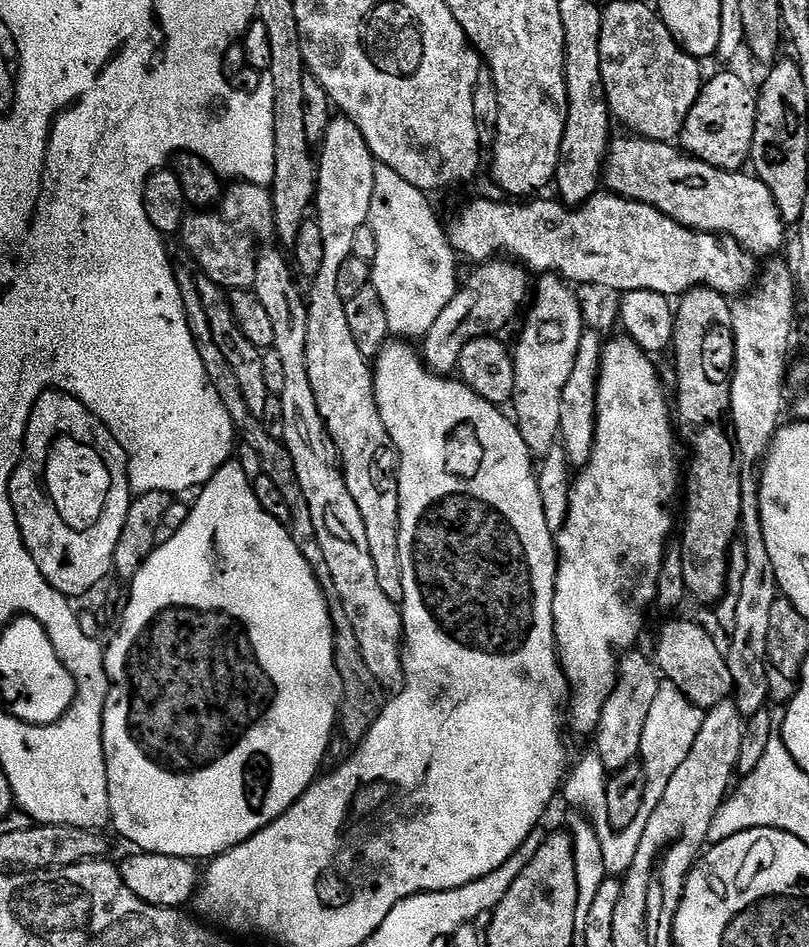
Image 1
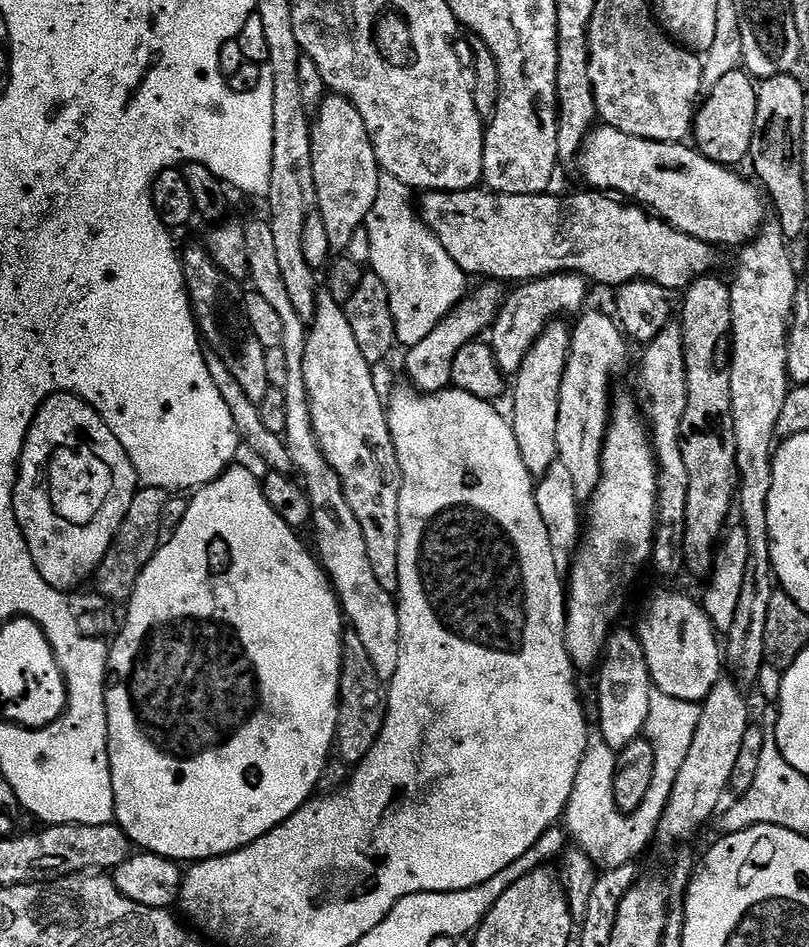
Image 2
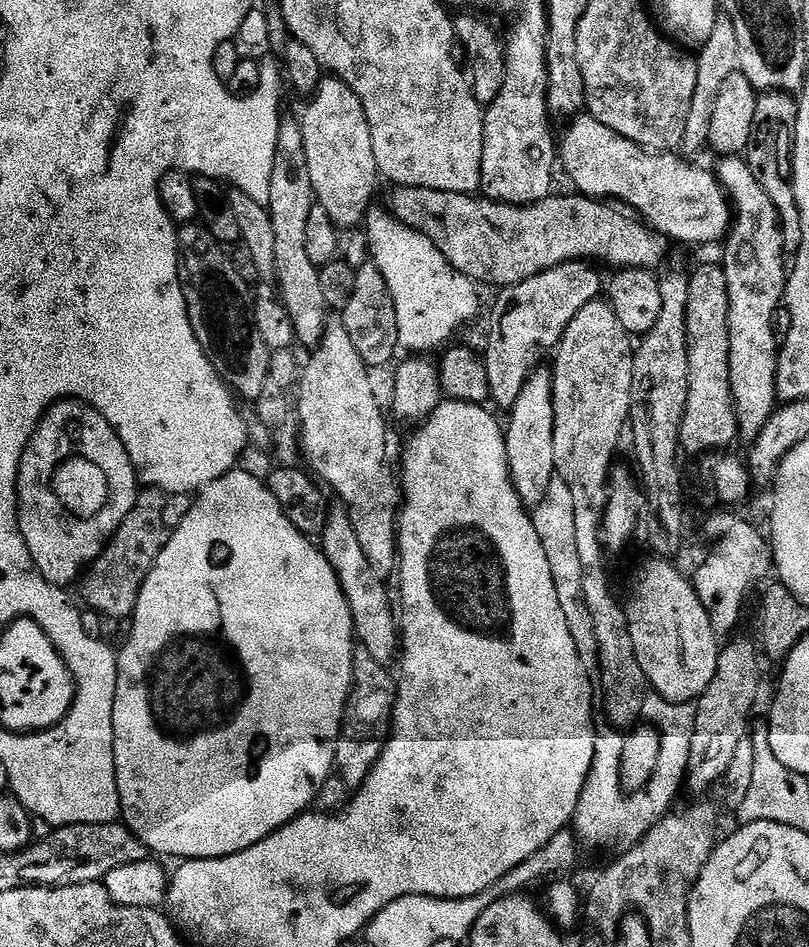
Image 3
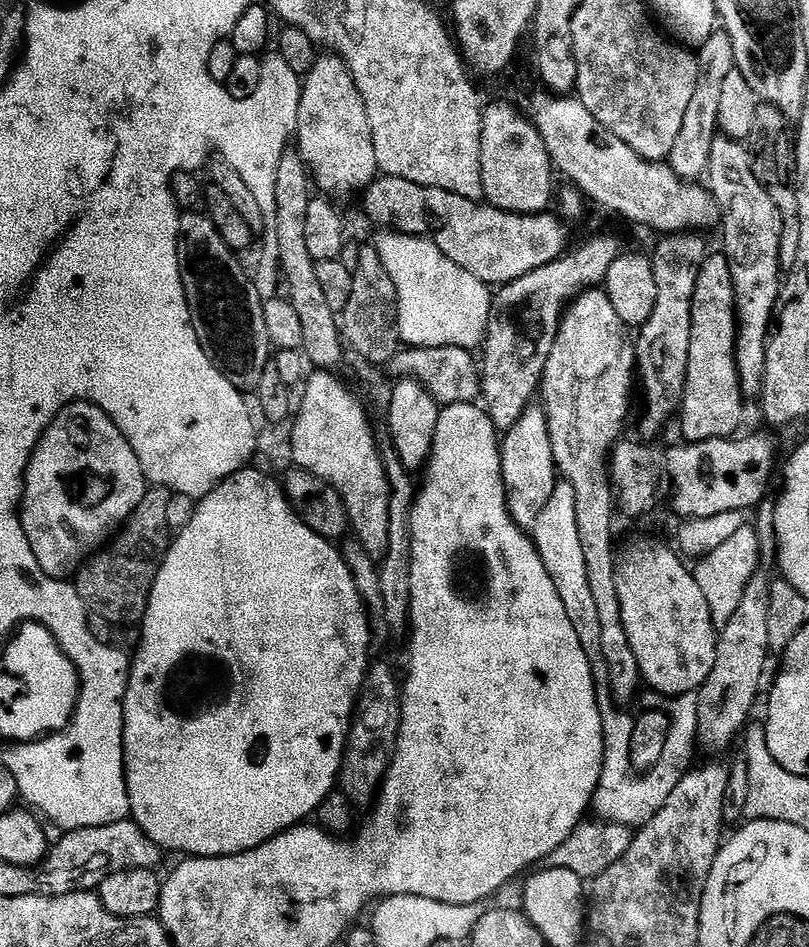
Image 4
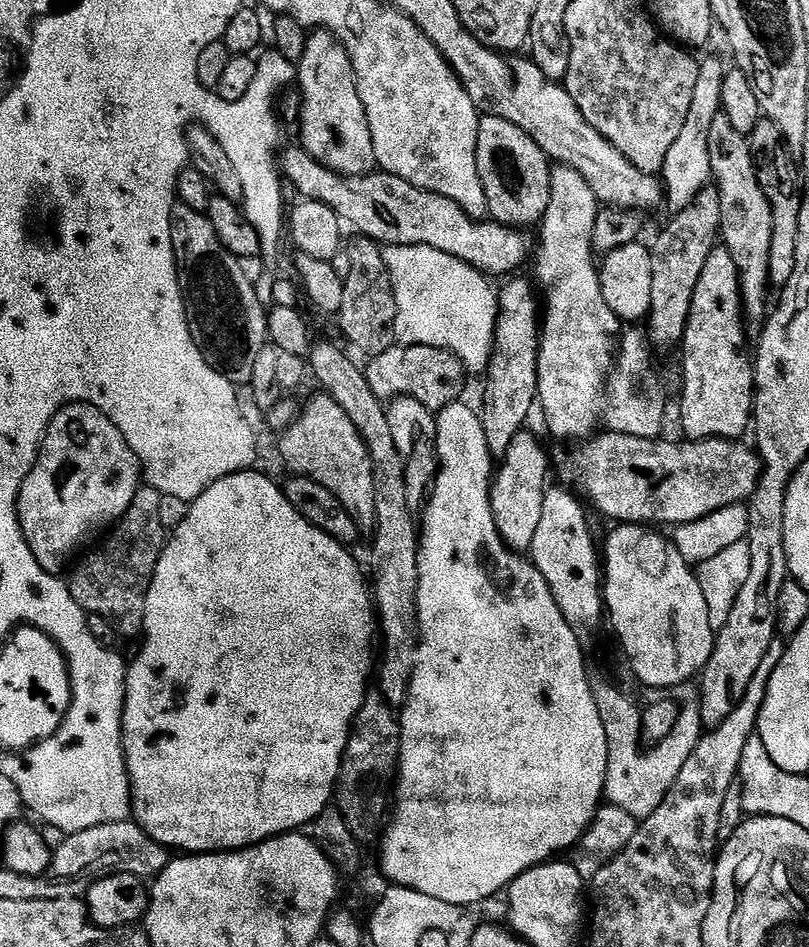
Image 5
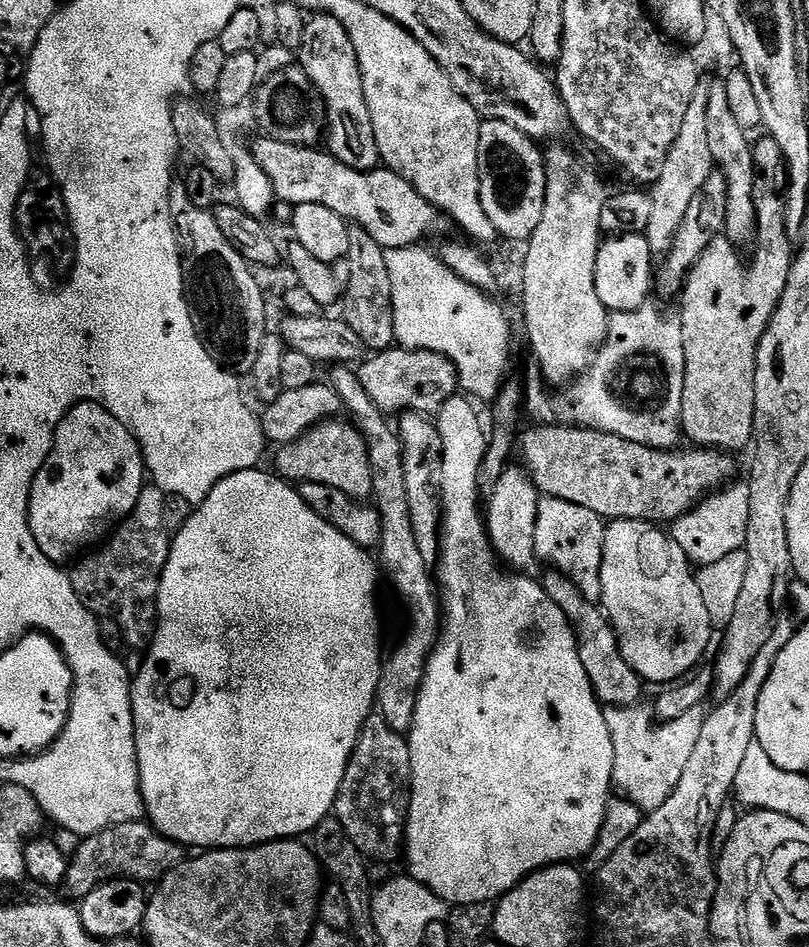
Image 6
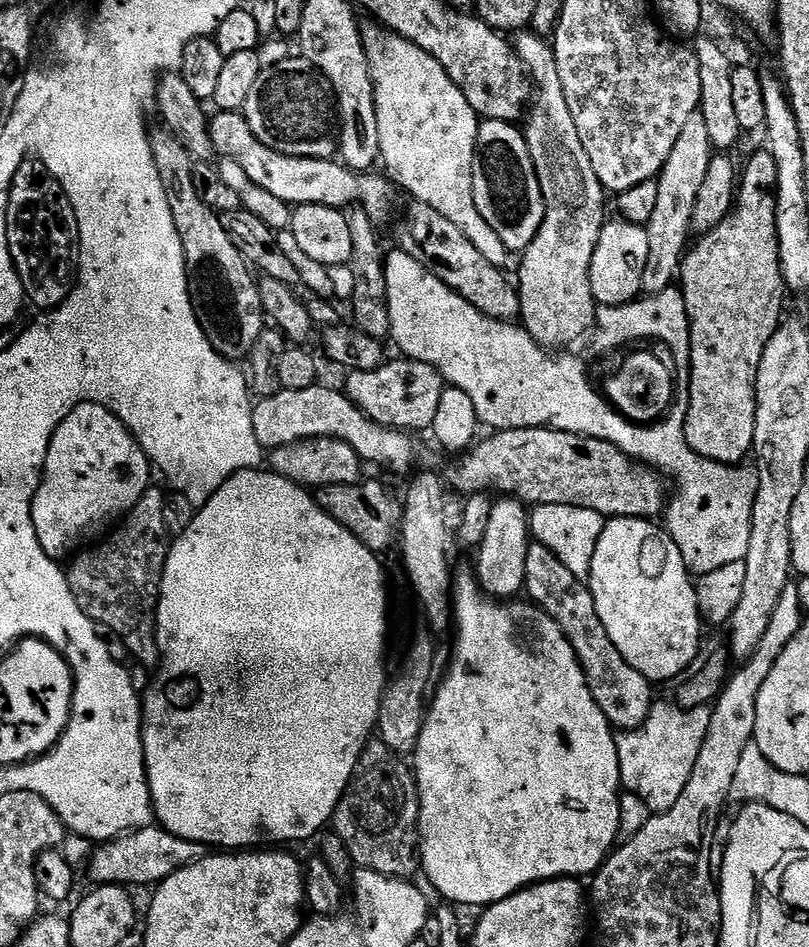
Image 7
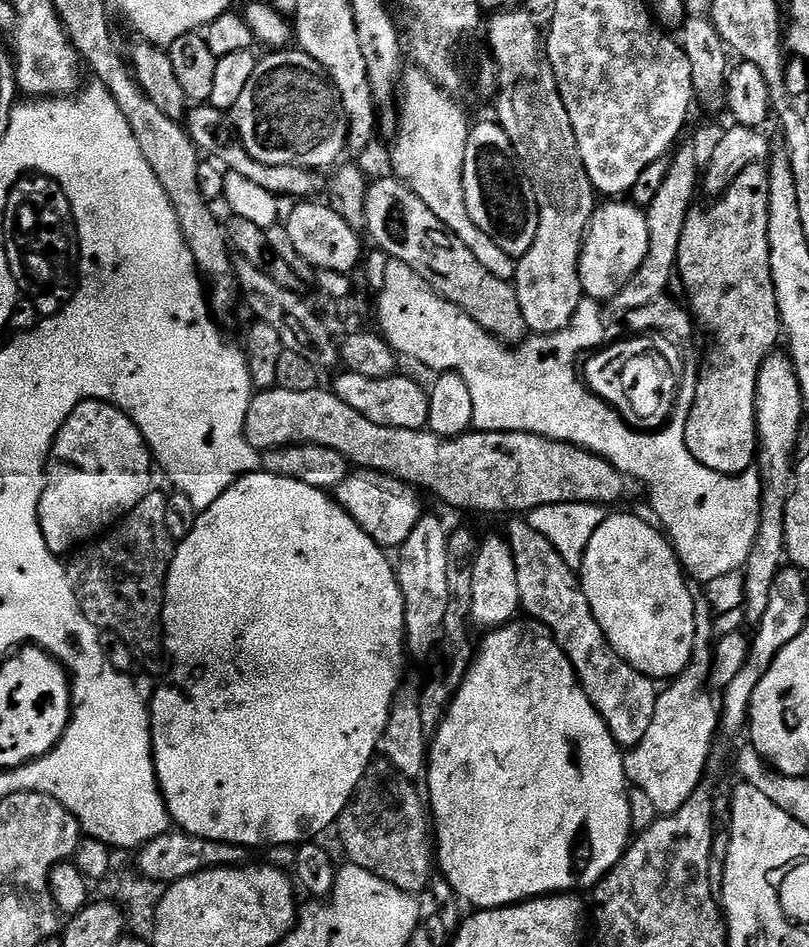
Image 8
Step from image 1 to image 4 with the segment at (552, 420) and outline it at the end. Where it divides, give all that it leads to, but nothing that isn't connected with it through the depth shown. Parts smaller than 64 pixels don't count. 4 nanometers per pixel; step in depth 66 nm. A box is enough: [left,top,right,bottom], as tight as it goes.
[500,405,558,530]

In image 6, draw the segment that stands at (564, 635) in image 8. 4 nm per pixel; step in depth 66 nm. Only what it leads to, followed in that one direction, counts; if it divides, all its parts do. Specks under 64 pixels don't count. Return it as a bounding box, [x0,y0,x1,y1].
[542,570,642,709]

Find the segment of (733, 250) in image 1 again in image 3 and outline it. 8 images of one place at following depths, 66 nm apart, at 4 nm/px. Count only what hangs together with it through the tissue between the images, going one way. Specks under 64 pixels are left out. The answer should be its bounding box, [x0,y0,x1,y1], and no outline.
[386,187,669,290]

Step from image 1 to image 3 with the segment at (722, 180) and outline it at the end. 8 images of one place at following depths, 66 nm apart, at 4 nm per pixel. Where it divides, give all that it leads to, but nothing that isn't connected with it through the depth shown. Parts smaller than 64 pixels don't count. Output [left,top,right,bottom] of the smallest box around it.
[558,114,734,245]

